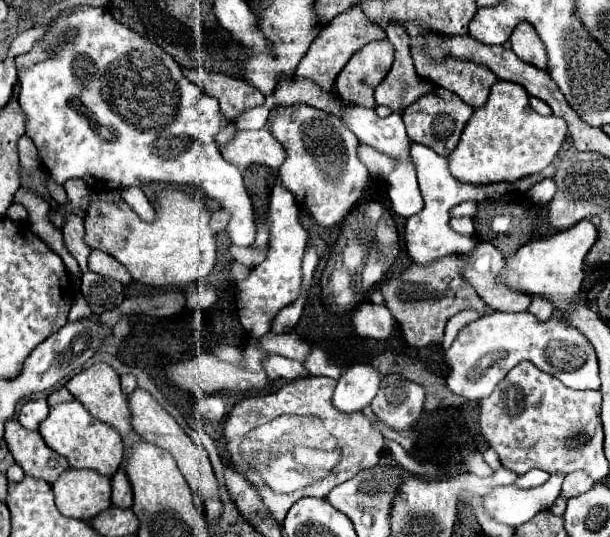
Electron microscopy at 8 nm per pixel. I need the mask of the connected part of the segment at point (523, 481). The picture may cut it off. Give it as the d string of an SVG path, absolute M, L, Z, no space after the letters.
M530 470L530 472L522 474L522 476L518 476L514 484L516 484L518 488L528 490L528 488L542 486L544 482L548 482L548 478L550 478L550 474L548 474L548 472L542 472L542 470Z

